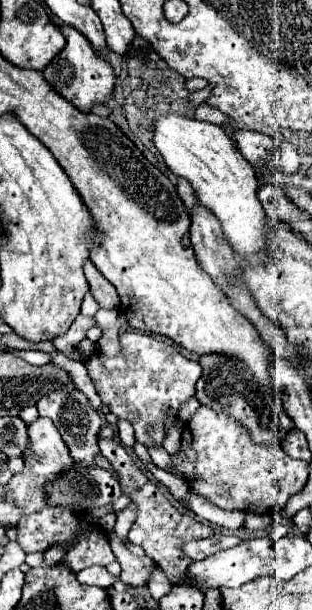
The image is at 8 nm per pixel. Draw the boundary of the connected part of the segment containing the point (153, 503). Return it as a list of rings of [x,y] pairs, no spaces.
[[[99,439],[99,447],[103,457],[113,465],[113,469],[117,471],[119,479],[121,479],[121,489],[125,495],[131,497],[131,501],[135,501],[139,505],[139,513],[137,519],[129,531],[129,541],[135,545],[141,545],[145,549],[145,553],[165,571],[165,575],[169,577],[171,583],[179,583],[185,577],[187,567],[193,563],[189,557],[185,557],[183,553],[183,545],[185,541],[193,541],[193,539],[205,539],[209,535],[213,535],[213,529],[199,523],[197,519],[183,515],[181,511],[177,511],[169,499],[157,489],[155,483],[151,483],[147,479],[145,473],[139,471],[139,467],[133,463],[131,455],[127,453],[127,449],[113,441],[113,439]]]

